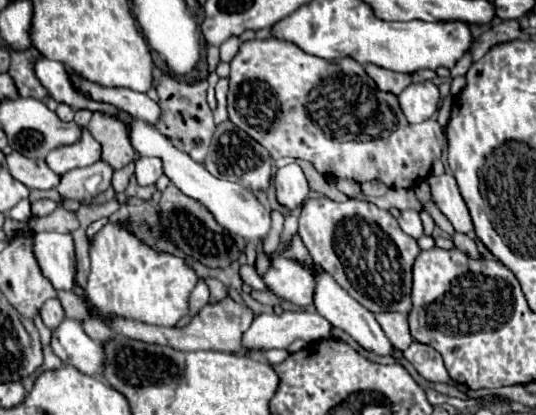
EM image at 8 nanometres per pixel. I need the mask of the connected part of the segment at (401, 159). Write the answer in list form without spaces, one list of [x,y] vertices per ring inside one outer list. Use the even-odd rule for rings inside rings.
[[[277,38],[249,40],[241,44],[239,54],[231,60],[227,110],[229,120],[263,144],[273,160],[283,156],[301,158],[311,162],[317,172],[327,178],[333,176],[355,182],[381,180],[389,188],[415,188],[431,174],[433,162],[441,158],[443,132],[439,124],[435,120],[409,124],[399,108],[397,96],[381,92],[359,62],[353,58],[329,62],[303,52],[293,42]],[[281,108],[285,110],[285,118],[279,118]]]

